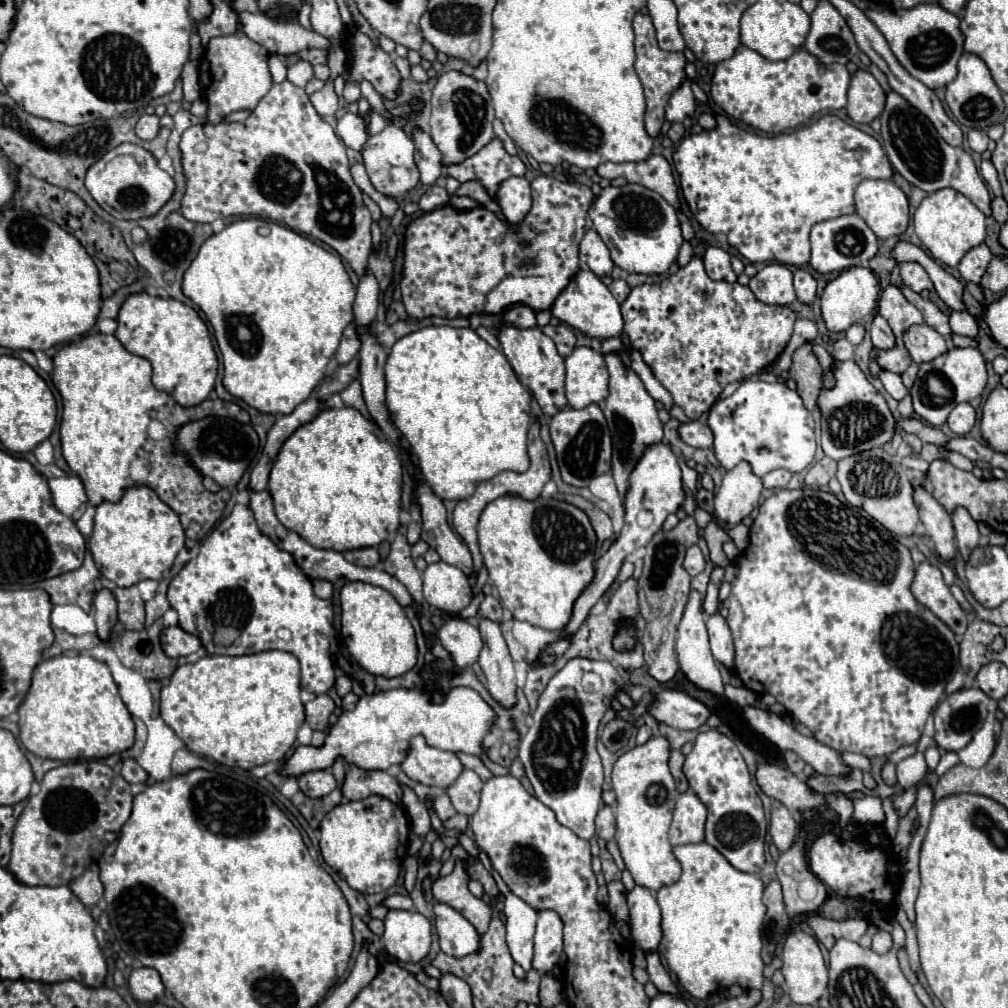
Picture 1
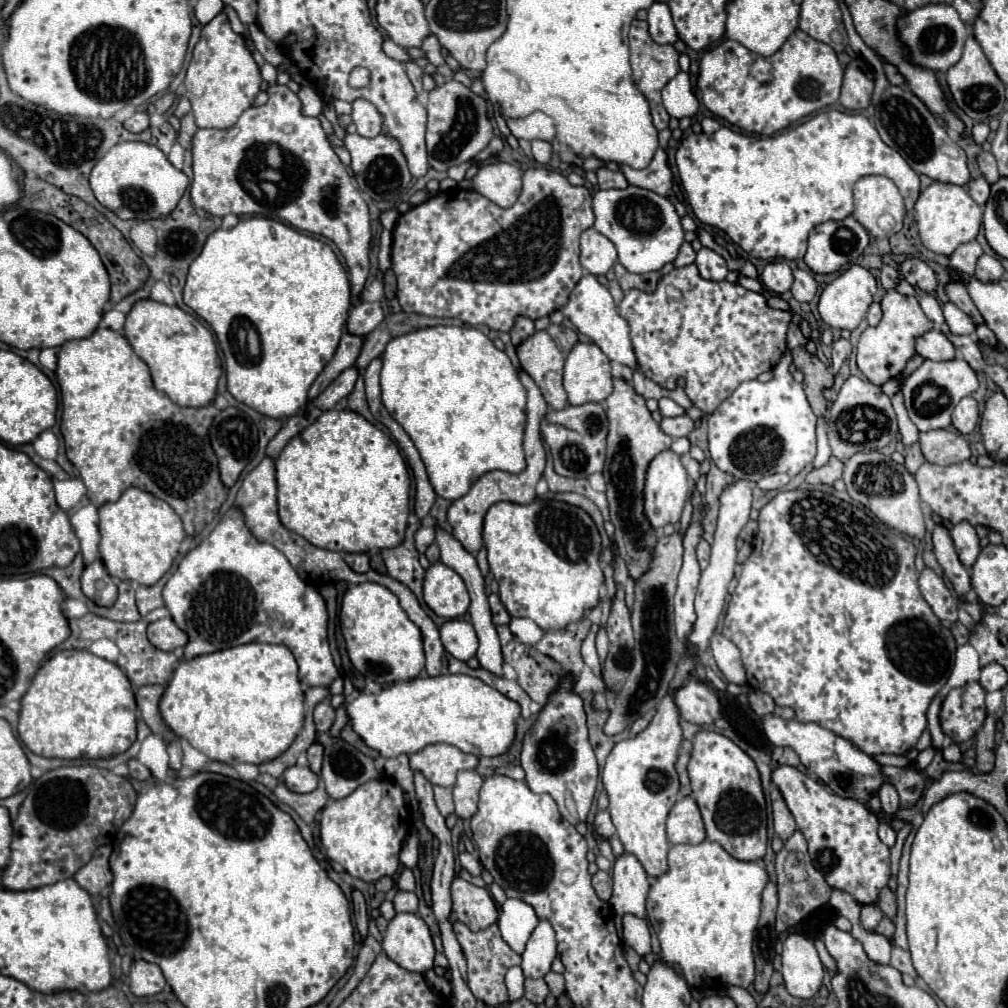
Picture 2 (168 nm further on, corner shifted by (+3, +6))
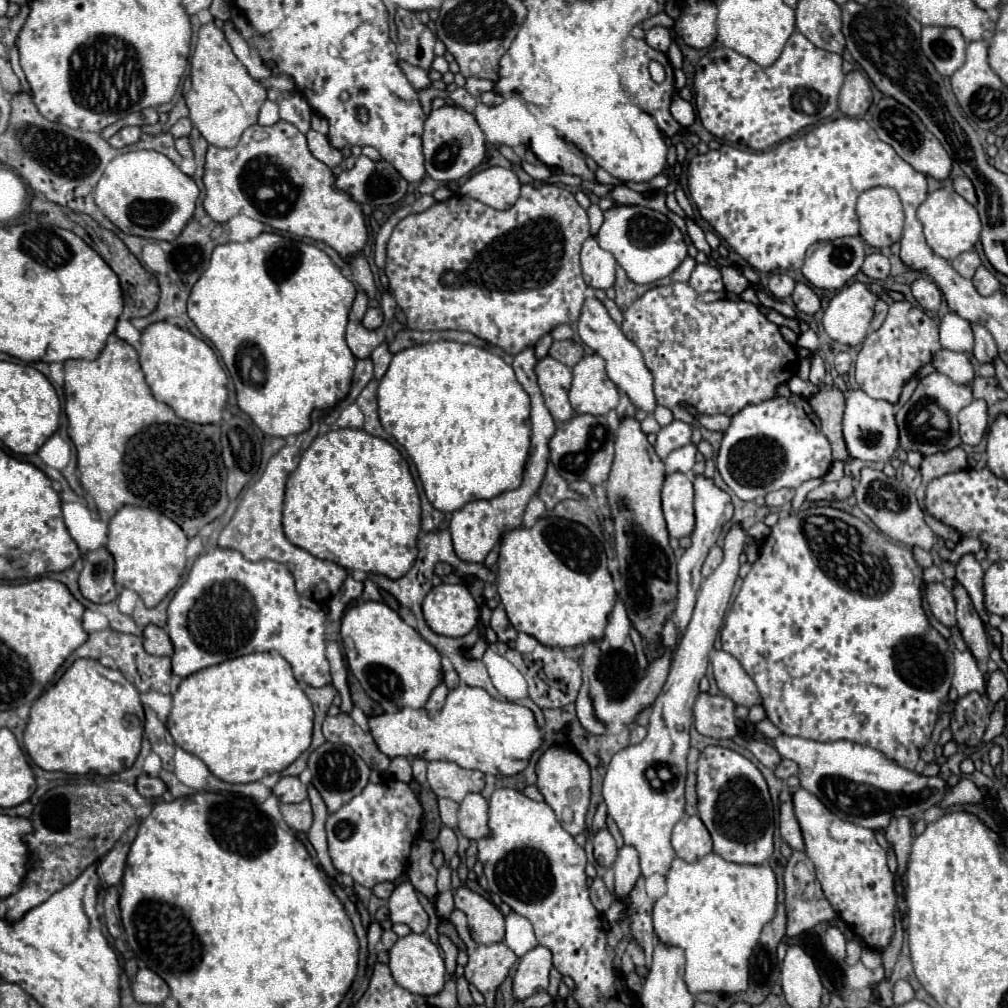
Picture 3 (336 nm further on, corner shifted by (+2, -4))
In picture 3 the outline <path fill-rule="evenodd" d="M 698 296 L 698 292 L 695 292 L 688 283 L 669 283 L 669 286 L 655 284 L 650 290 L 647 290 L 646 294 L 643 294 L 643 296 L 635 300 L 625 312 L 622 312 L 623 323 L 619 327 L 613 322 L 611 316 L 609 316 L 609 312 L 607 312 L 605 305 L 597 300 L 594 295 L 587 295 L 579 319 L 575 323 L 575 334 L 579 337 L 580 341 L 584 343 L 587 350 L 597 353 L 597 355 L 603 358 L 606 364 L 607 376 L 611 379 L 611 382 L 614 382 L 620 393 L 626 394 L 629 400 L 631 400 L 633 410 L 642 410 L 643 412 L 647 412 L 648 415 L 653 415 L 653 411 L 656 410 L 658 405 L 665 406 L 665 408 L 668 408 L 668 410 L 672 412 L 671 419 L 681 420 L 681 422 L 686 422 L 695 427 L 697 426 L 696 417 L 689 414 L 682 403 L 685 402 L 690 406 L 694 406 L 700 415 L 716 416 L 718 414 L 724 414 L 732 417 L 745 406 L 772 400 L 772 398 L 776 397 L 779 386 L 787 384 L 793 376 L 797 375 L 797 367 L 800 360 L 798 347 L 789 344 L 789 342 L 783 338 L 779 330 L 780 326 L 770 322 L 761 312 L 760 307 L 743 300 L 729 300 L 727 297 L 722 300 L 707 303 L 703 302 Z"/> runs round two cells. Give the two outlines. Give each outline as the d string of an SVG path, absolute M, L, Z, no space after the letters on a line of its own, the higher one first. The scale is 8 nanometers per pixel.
M669 283L669 286L655 284L622 312L623 323L620 326L625 337L641 350L645 365L654 378L657 405L668 408L672 412L671 419L694 427L697 426L696 417L689 414L682 403L694 406L700 415L724 414L732 417L745 406L775 398L779 386L787 384L797 375L800 360L798 347L783 338L780 326L770 322L760 307L727 297L707 303L698 296L698 292L688 283Z
M587 295L578 321L575 323L575 334L584 343L587 350L597 353L606 364L606 374L614 382L620 393L626 394L631 400L633 410L642 410L649 415L657 408L654 394L654 378L645 365L641 350L625 337L623 331L615 322L607 308L594 295Z

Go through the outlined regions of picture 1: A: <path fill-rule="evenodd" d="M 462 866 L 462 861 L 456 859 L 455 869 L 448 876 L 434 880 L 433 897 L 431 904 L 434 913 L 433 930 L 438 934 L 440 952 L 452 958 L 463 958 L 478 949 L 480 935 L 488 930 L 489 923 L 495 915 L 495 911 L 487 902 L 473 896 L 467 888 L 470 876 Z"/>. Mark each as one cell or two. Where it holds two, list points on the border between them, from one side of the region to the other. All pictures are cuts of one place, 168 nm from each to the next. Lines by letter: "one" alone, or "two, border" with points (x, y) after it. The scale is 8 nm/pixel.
A: two, border (434, 901), (438, 900), (448, 903), (480, 934)

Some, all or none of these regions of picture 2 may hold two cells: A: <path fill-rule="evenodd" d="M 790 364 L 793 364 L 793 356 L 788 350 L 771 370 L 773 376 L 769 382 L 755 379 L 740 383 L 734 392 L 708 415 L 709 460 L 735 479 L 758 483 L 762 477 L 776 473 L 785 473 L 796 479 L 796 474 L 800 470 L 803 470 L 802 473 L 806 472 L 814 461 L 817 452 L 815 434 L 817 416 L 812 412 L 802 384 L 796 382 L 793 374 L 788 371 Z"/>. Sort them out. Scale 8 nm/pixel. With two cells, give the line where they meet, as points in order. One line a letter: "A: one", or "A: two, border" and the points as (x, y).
A: one

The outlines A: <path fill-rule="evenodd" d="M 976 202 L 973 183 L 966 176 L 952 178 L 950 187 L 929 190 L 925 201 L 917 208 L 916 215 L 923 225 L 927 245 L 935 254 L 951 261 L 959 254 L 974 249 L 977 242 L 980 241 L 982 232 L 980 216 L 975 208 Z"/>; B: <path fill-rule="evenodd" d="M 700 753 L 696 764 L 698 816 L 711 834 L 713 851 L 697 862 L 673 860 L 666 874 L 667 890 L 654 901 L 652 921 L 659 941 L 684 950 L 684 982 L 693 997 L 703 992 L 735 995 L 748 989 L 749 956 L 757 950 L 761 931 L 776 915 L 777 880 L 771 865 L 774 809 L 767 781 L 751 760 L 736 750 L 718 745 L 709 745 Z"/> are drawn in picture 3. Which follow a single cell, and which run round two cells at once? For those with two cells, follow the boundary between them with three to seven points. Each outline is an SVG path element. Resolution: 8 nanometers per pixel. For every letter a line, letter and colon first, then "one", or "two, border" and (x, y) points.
A: two, border (949, 187), (962, 195), (974, 205)
B: two, border (713, 851), (725, 859), (736, 863), (770, 862)

